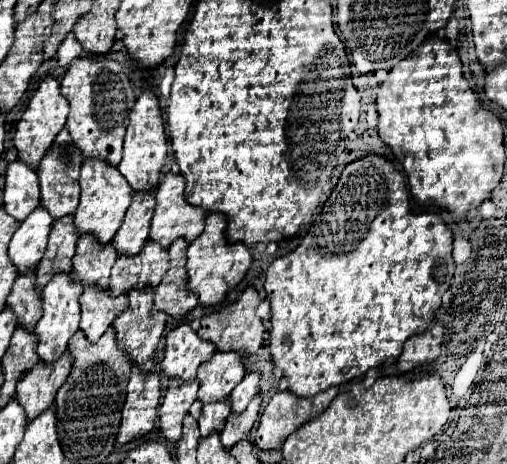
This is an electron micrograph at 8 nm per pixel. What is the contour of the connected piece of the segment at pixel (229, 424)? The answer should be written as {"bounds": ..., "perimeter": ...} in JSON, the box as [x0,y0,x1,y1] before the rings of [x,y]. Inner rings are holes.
{"bounds":[220,392,262,448],"perimeter":[[[258,392],[256,398],[252,398],[252,402],[246,406],[244,412],[240,414],[230,414],[224,422],[224,428],[220,432],[220,438],[224,442],[224,446],[232,448],[240,438],[246,438],[248,432],[252,430],[256,418],[258,418],[258,412],[260,412],[260,404],[262,404],[262,394]]]}

